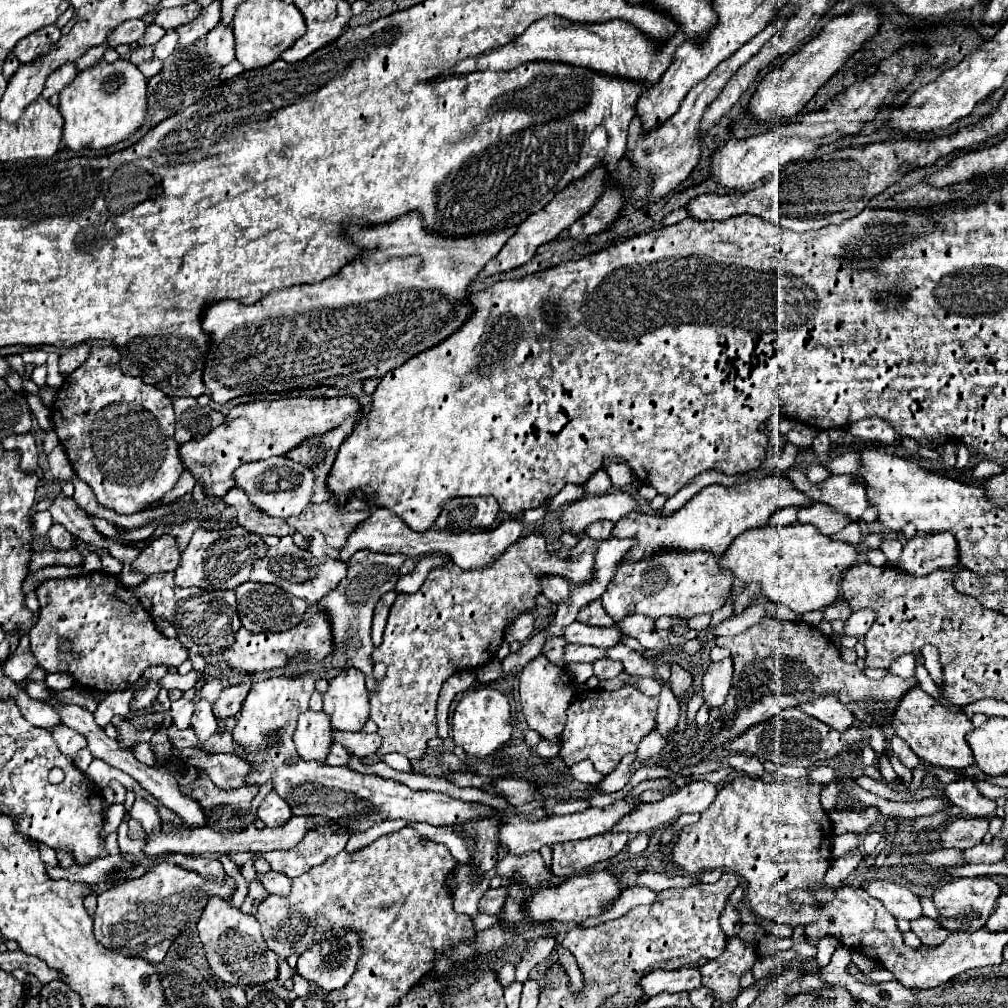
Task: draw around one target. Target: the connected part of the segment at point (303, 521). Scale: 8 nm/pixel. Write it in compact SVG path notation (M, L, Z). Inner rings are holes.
M351 498L347 504L339 506L339 502L323 502L307 506L299 516L291 516L287 524L303 534L307 542L313 540L313 532L319 530L327 544L333 550L341 550L347 544L349 534L371 516L371 506L365 500Z

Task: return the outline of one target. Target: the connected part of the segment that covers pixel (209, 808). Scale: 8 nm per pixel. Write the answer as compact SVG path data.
M197 778L189 798L197 800L207 814L207 826L217 832L241 832L255 822L251 802L259 794L259 786L241 786L233 790L217 788L209 778Z

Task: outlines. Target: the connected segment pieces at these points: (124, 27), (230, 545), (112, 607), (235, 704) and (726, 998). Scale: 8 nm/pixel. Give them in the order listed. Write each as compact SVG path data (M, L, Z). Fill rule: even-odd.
M131 20L131 22L123 22L119 24L107 38L107 46L109 48L117 48L119 44L133 44L137 42L143 32L145 32L147 24L143 20Z
M241 526L223 530L221 534L199 530L187 550L181 554L179 566L175 570L175 584L185 586L199 586L207 590L235 590L239 584L249 580L251 562L255 558L261 558L267 552L267 546L263 544L259 534L249 534Z
M91 572L79 578L45 580L37 588L37 598L41 616L29 634L31 652L47 672L69 672L83 688L127 690L149 666L181 666L187 660L187 648L163 636L135 594L113 574ZM59 638L71 642L71 652L59 652Z
M239 684L239 686L231 686L231 688L225 688L221 692L221 696L215 700L213 704L213 712L215 712L215 718L231 718L235 716L239 710L241 710L241 704L245 700L249 692L249 684Z
M739 936L729 938L725 952L699 968L703 986L709 988L715 1000L723 1004L735 1002L735 998L739 996L739 980L753 968L757 958L759 954L755 944L743 942Z

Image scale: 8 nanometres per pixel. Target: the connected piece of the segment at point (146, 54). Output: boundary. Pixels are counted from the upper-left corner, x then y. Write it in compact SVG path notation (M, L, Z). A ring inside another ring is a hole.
M137 46L133 52L131 52L131 62L133 64L141 64L141 62L145 62L145 60L149 60L153 56L153 46Z

